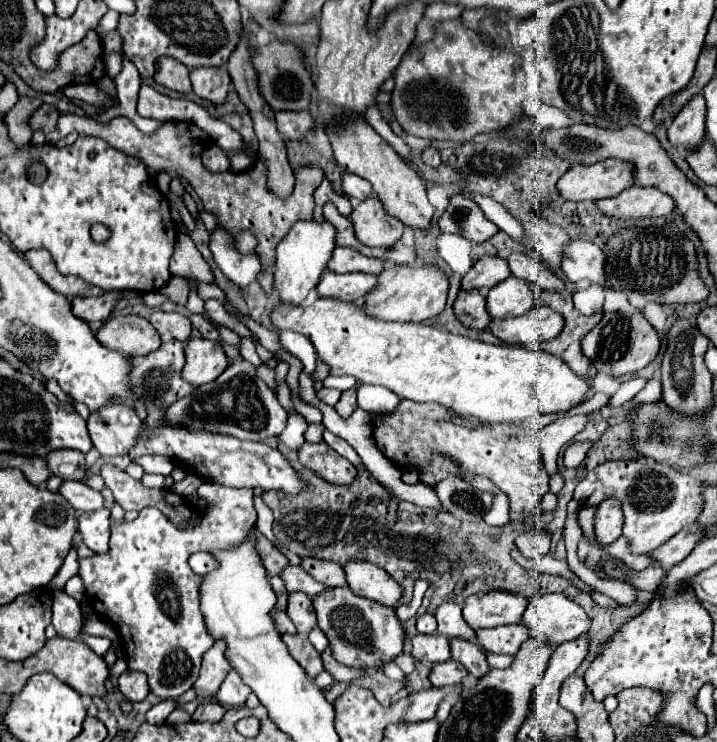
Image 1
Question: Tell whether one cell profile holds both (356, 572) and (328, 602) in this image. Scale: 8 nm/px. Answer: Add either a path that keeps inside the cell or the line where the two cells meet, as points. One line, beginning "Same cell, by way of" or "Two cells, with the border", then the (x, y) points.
Two cells, with the border (348, 586), (349, 589), (359, 597), (371, 599), (371, 601), (376, 601), (377, 603), (381, 603), (381, 605), (385, 605), (385, 607), (395, 608)

